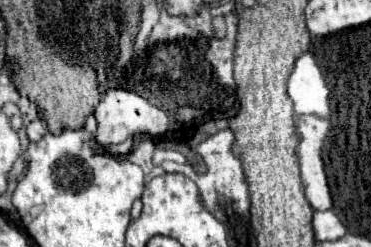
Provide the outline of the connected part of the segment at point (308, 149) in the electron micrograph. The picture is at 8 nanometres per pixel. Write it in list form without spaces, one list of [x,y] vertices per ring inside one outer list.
[[[299,115],[295,121],[297,121],[297,133],[301,137],[297,155],[301,165],[301,181],[305,187],[305,197],[315,209],[315,213],[327,211],[331,209],[331,193],[323,171],[321,147],[329,139],[331,123],[327,119],[319,119],[313,115],[307,117]]]

